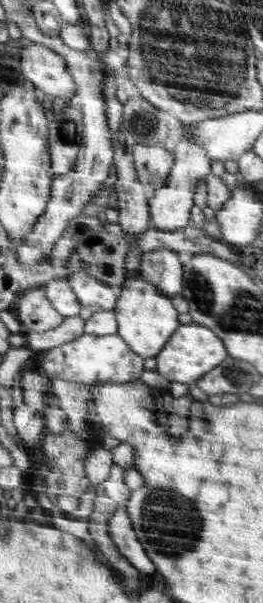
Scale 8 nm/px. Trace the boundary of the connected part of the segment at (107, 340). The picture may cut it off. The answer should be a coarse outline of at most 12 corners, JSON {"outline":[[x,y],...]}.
{"outline":[[82,334],[42,353],[40,372],[129,383],[144,359],[118,334]]}

